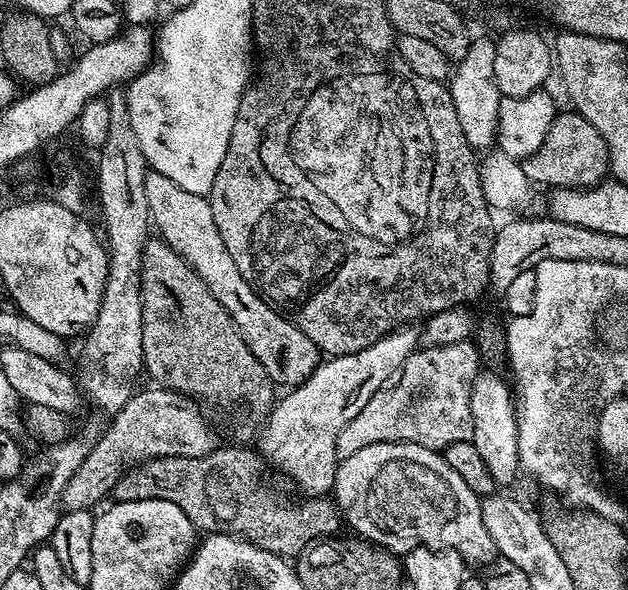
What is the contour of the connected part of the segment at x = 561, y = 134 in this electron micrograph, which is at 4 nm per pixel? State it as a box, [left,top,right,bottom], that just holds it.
[522,112,609,189]

